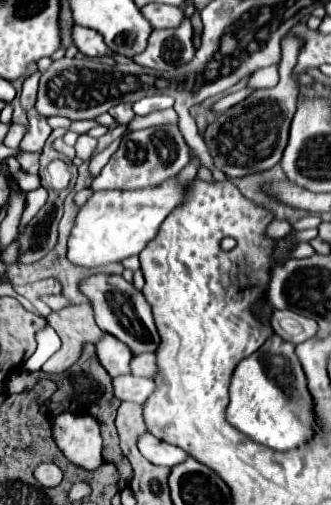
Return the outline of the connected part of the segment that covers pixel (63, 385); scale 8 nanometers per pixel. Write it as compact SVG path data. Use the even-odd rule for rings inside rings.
M86 345L86 351L82 351L82 359L70 367L70 371L60 373L60 375L52 375L50 377L58 389L56 393L46 401L48 409L52 415L60 415L60 413L72 413L72 415L92 415L98 423L100 423L100 431L102 431L102 457L106 461L112 461L118 471L120 471L120 481L118 481L118 489L126 489L130 485L132 479L132 465L130 461L122 455L120 447L118 447L118 433L114 427L114 417L116 411L120 407L120 401L114 397L112 391L112 377L108 375L108 371L98 363L98 355L96 355L96 347L94 345Z

